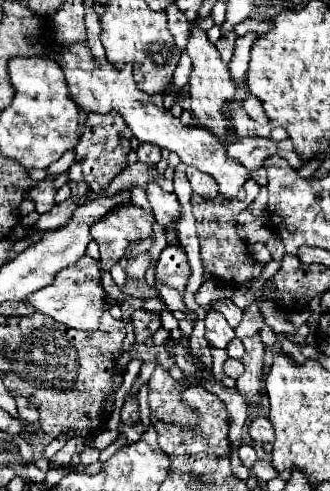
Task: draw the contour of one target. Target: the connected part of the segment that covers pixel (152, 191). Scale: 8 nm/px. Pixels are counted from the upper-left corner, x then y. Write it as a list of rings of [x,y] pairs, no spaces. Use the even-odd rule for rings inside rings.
[[[149,181],[145,191],[147,191],[147,199],[151,203],[153,215],[159,221],[159,225],[161,227],[175,225],[179,215],[181,215],[181,205],[177,201],[177,195],[163,191],[157,181]]]

